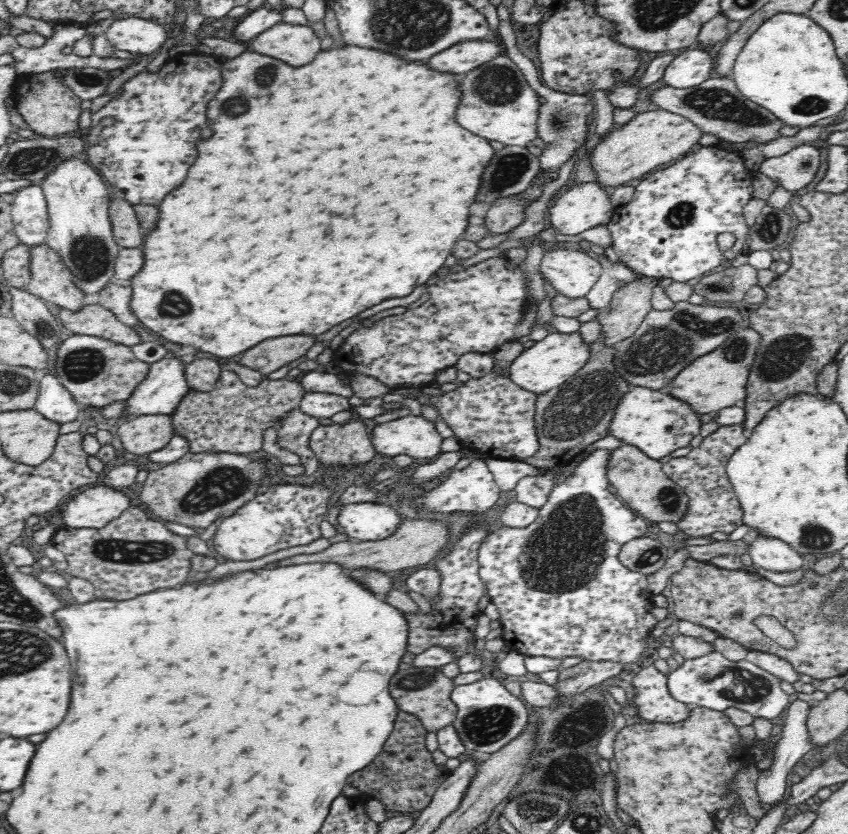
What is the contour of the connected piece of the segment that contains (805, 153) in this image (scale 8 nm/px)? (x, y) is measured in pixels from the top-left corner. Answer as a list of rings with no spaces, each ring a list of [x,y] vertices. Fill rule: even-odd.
[[[803,144],[782,156],[767,158],[761,163],[759,170],[762,174],[766,174],[772,182],[776,182],[778,187],[795,193],[814,180],[822,154],[824,150]]]

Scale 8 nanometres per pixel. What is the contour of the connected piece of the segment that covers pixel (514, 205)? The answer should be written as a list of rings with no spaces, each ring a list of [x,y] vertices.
[[[515,197],[500,198],[490,204],[485,216],[485,226],[490,235],[504,234],[516,228],[524,220],[524,211],[529,205],[517,201]]]

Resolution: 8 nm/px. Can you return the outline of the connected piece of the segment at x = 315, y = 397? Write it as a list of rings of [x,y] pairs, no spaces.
[[[306,393],[299,396],[298,408],[308,416],[330,423],[331,416],[352,408],[348,400],[349,398],[331,393]]]

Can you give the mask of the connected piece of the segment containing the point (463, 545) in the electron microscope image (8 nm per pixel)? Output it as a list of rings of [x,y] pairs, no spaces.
[[[472,524],[460,538],[454,542],[448,550],[452,550],[435,561],[433,568],[439,572],[440,586],[439,593],[428,599],[431,612],[424,613],[418,611],[415,614],[403,612],[408,623],[408,646],[407,651],[412,654],[420,654],[432,646],[448,648],[453,652],[456,660],[466,656],[468,642],[475,638],[476,620],[481,611],[478,609],[478,602],[484,594],[485,586],[479,575],[479,548],[484,538],[489,536],[487,527],[484,524]]]

